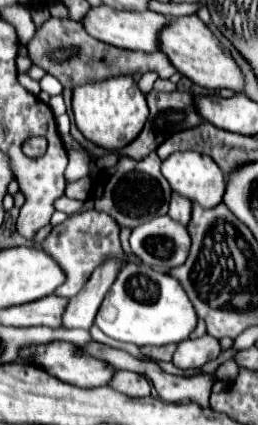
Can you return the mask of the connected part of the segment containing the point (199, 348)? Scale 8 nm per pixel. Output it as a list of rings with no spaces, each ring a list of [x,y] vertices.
[[[205,335],[201,339],[185,339],[177,345],[173,363],[179,369],[199,369],[207,361],[217,359],[219,353],[221,353],[221,345],[211,335]]]

